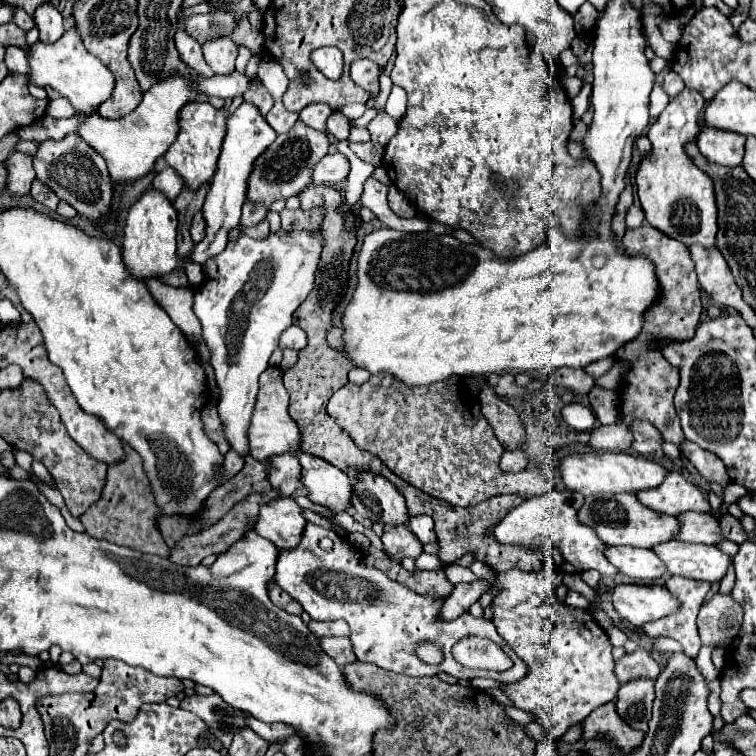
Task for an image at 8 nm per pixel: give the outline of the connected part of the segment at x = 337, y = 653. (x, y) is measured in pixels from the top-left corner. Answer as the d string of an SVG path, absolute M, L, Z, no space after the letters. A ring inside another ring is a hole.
M323 638L321 640L321 648L327 656L331 656L339 666L351 664L355 662L355 654L351 648L351 640L349 638Z

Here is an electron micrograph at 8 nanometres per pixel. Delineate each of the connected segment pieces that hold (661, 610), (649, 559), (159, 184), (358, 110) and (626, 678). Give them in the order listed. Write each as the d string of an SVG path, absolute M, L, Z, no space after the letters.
M619 584L613 590L613 606L633 626L663 618L677 610L679 602L663 586Z
M609 546L603 554L621 574L627 574L637 580L655 580L665 574L663 562L651 550L645 548Z
M159 168L153 178L153 188L161 190L169 200L175 200L183 188L183 180L179 180L179 174L173 168Z
M347 104L347 106L339 108L339 112L341 112L343 116L347 116L349 120L355 120L355 118L361 118L365 110L367 110L367 106L365 106L365 104Z
M639 648L633 654L625 654L621 660L615 662L615 676L619 684L627 684L639 678L655 678L659 674L659 664L651 658L651 654Z

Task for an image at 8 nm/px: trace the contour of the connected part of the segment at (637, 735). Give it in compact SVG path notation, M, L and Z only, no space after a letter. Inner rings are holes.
M607 702L599 708L595 708L583 722L583 736L585 740L613 740L615 746L627 754L633 752L635 748L639 748L639 744L643 742L643 732L633 730L631 726L627 726L619 714L615 712L615 702Z

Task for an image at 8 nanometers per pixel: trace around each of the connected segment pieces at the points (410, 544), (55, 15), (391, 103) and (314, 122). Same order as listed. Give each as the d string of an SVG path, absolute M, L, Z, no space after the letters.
M393 526L387 528L385 534L381 536L383 542L383 552L389 558L397 558L399 562L403 558L417 558L423 554L423 544L409 532L407 526Z
M43 2L35 14L33 14L33 20L41 32L39 40L41 42L55 42L63 36L65 32L65 26L63 26L63 18L61 18L61 12L53 6L53 2Z
M393 86L389 100L387 100L387 106L391 110L401 110L401 108L405 108L405 104L407 104L407 94L399 86Z
M309 104L301 110L299 120L303 120L303 124L315 130L325 130L325 120L331 116L331 112L333 110L329 108L329 104Z

